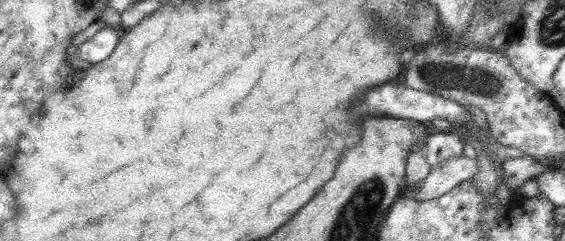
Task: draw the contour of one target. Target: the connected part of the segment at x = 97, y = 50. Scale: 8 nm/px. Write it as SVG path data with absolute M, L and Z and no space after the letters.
M101 27L89 40L77 46L77 58L91 65L102 62L115 48L121 31L121 28Z

